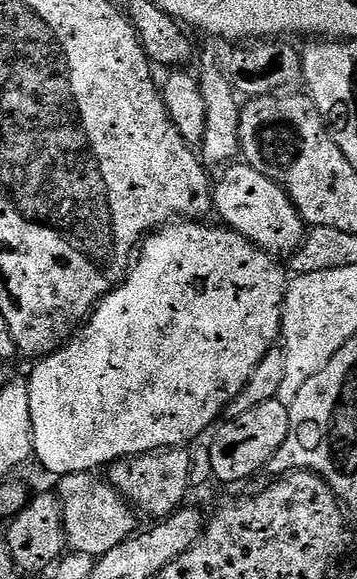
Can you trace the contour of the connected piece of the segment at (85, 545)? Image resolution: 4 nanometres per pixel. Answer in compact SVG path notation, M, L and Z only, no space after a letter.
M92 472L62 475L56 480L55 488L62 506L61 520L69 525L67 541L70 550L74 554L85 554L94 559L110 552L136 530L132 506L116 487L97 478L99 477Z

